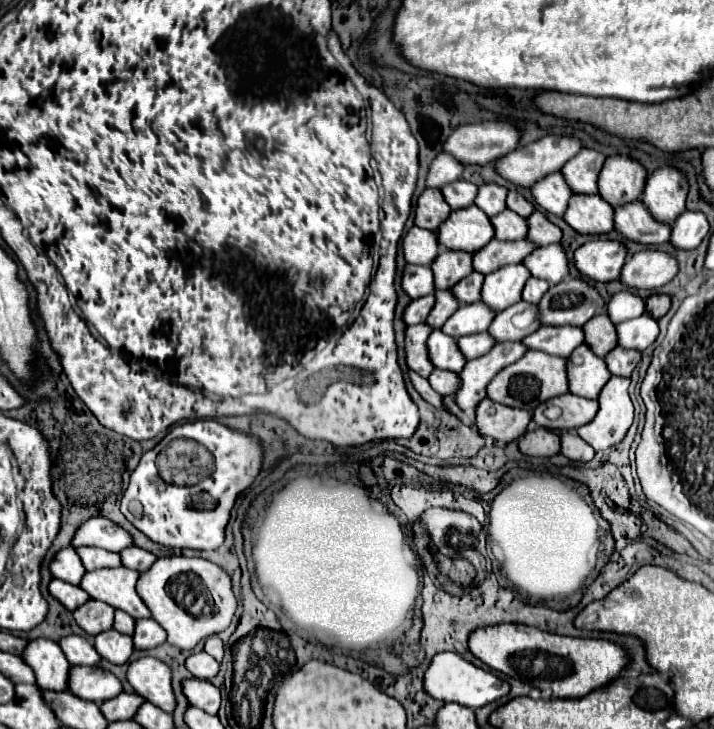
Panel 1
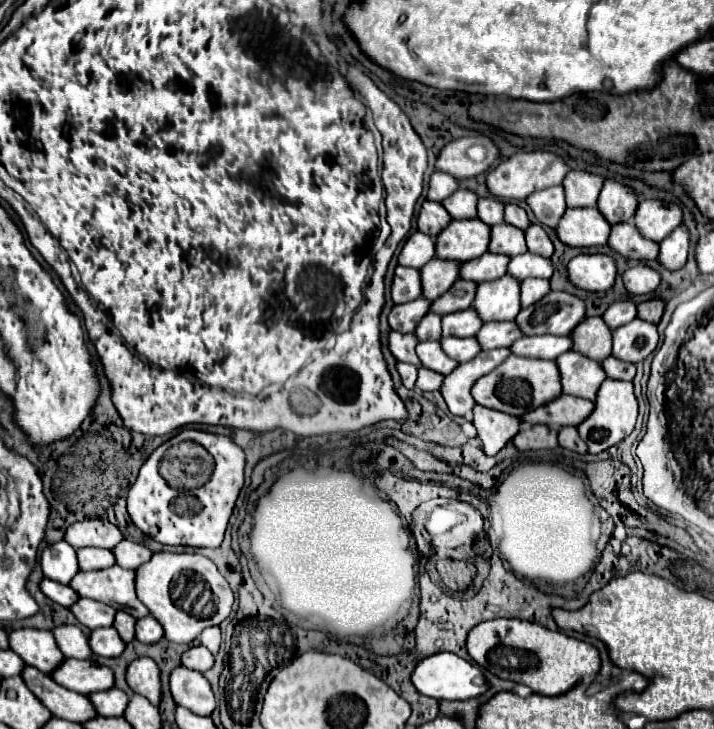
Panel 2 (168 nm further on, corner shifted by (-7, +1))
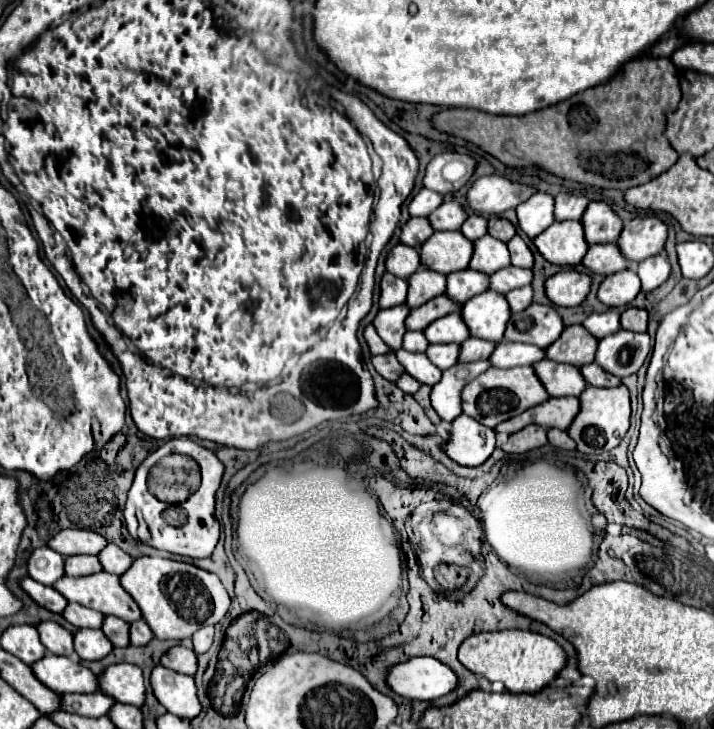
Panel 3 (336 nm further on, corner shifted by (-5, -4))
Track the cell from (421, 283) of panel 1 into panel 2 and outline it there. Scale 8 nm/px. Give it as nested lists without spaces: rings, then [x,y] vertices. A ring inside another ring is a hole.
[[[397,266],[393,284],[391,284],[391,298],[395,304],[405,304],[417,300],[421,296],[421,276],[415,268]]]

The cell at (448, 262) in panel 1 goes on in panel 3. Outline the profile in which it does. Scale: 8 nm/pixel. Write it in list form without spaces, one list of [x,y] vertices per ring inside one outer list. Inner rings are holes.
[[[423,267],[421,271],[413,273],[409,279],[409,293],[407,293],[407,305],[411,309],[423,305],[427,299],[431,297],[439,297],[443,295],[443,289],[447,287],[447,277],[441,273],[435,273],[427,267]]]

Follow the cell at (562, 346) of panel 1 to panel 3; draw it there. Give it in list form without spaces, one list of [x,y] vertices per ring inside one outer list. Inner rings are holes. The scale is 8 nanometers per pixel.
[[[501,341],[493,355],[489,357],[493,367],[517,367],[517,365],[533,365],[537,361],[545,359],[545,349],[535,349],[535,345],[523,345],[523,343],[505,343]]]

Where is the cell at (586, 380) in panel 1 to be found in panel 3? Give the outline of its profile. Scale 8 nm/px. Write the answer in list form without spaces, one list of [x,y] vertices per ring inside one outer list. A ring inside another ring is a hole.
[[[545,359],[535,363],[533,367],[551,397],[571,397],[571,395],[579,397],[579,393],[583,393],[583,389],[587,387],[583,375],[575,365]]]

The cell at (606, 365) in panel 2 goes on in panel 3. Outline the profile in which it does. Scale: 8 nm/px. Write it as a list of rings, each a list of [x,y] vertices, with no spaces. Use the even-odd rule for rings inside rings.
[[[589,363],[589,365],[583,365],[581,367],[581,373],[585,377],[585,381],[593,387],[615,387],[615,385],[621,385],[621,379],[607,373],[605,369],[599,369],[599,365],[595,363]]]

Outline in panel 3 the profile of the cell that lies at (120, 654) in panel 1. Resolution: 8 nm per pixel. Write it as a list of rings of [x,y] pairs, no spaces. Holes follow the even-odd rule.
[[[79,629],[75,635],[75,651],[85,661],[99,661],[111,653],[113,645],[101,629]]]

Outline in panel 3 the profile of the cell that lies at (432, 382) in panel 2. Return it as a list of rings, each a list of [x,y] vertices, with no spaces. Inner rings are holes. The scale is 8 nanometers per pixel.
[[[405,373],[403,377],[399,377],[397,387],[401,387],[401,391],[405,391],[405,393],[409,393],[409,395],[415,395],[415,393],[419,391],[421,383],[419,383],[419,381],[415,381],[409,373]]]

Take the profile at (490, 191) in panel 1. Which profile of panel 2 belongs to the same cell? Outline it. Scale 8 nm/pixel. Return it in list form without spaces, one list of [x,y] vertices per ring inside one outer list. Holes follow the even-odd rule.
[[[481,198],[477,204],[477,218],[483,224],[489,224],[489,226],[501,224],[503,222],[501,212],[503,212],[503,204],[495,198]]]

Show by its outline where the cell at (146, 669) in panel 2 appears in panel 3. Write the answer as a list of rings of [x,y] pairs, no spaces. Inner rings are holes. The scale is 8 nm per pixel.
[[[117,663],[105,669],[99,679],[101,691],[119,703],[141,707],[145,703],[143,671],[133,663]]]

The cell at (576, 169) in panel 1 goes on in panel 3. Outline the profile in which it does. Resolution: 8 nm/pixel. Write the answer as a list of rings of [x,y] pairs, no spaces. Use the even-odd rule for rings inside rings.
[[[559,193],[555,197],[555,221],[565,219],[581,219],[585,209],[589,205],[589,199],[575,193]]]

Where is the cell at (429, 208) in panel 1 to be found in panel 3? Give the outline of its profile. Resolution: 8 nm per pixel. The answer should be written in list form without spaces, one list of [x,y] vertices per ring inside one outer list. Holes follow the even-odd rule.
[[[411,217],[403,227],[401,227],[401,243],[409,247],[421,247],[429,237],[433,235],[431,223],[423,217]]]

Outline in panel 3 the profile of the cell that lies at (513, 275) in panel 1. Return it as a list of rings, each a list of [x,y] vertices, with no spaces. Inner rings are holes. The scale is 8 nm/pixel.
[[[485,291],[471,297],[471,301],[463,305],[461,317],[473,337],[497,343],[503,339],[505,325],[511,317],[511,307],[507,305],[505,295]]]

